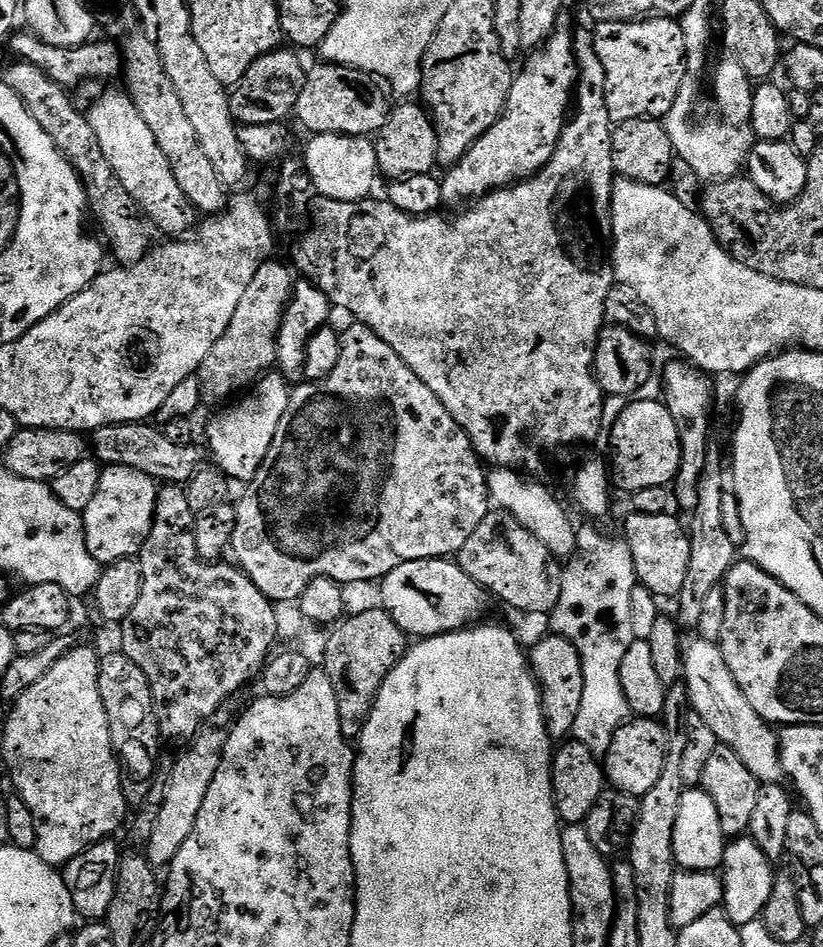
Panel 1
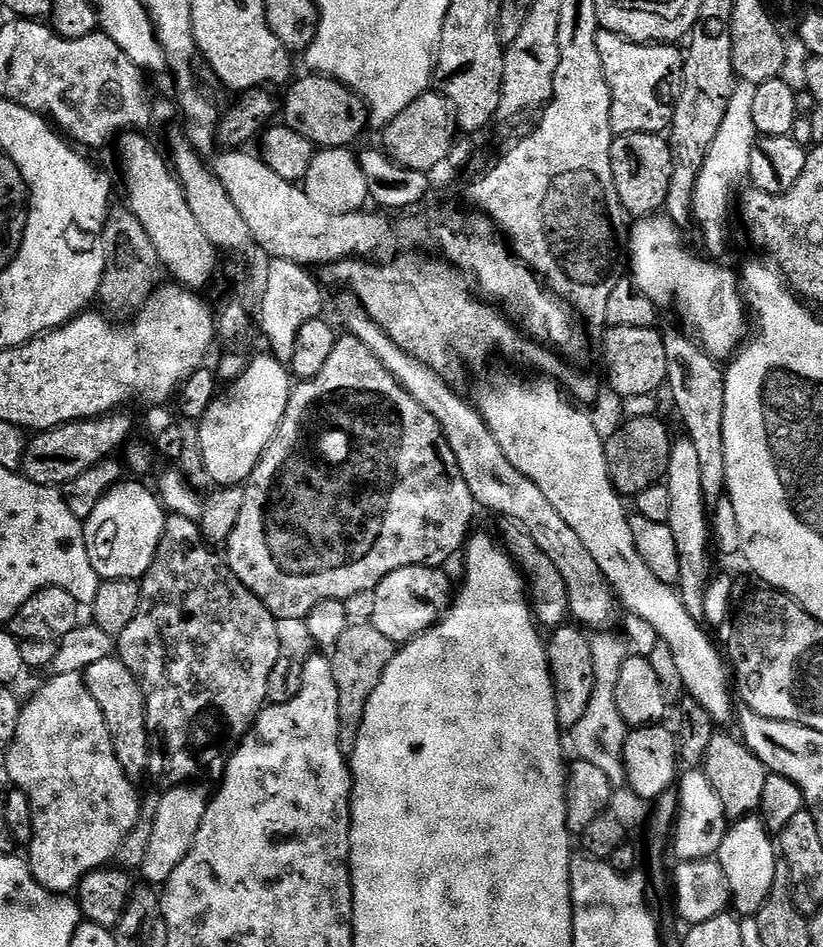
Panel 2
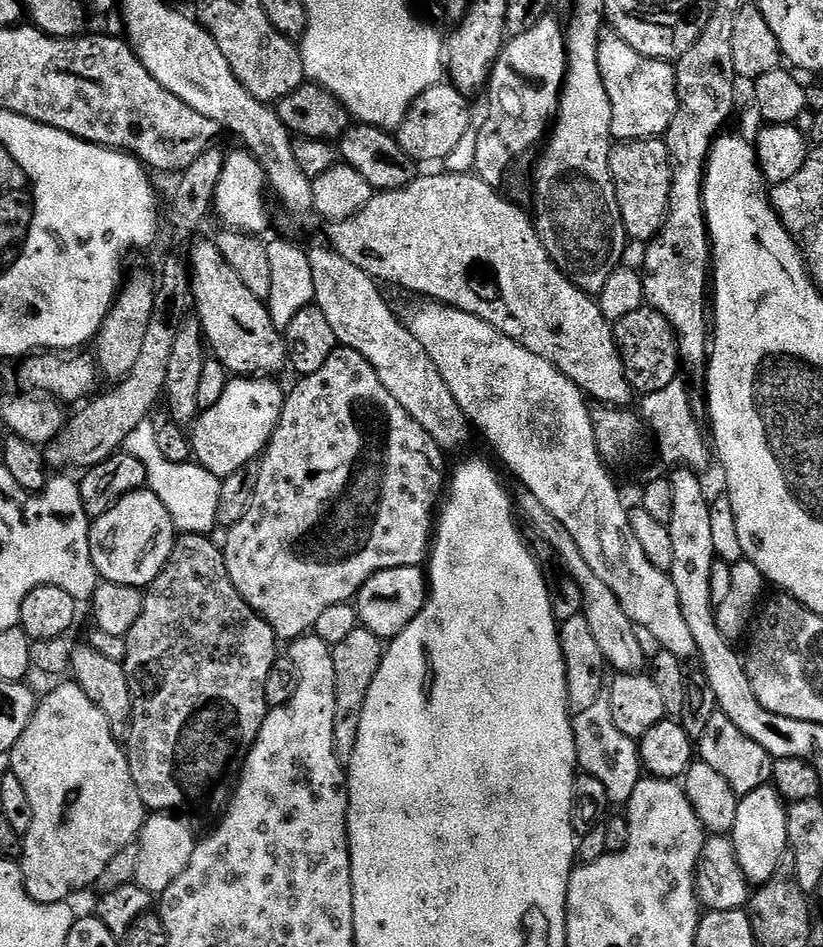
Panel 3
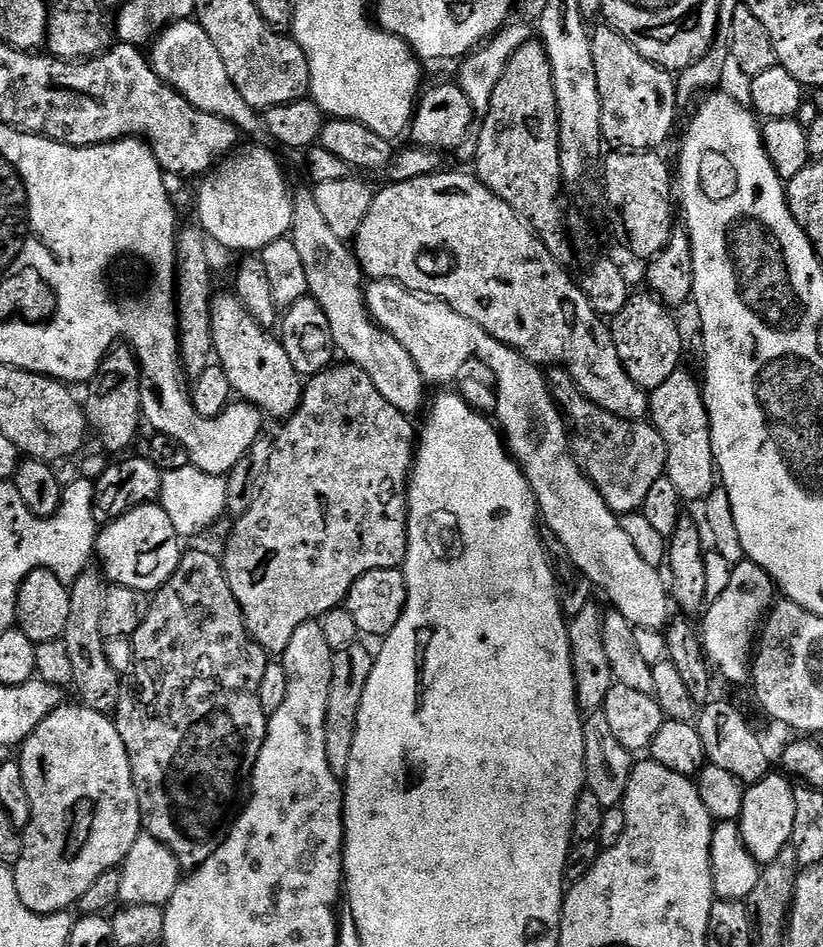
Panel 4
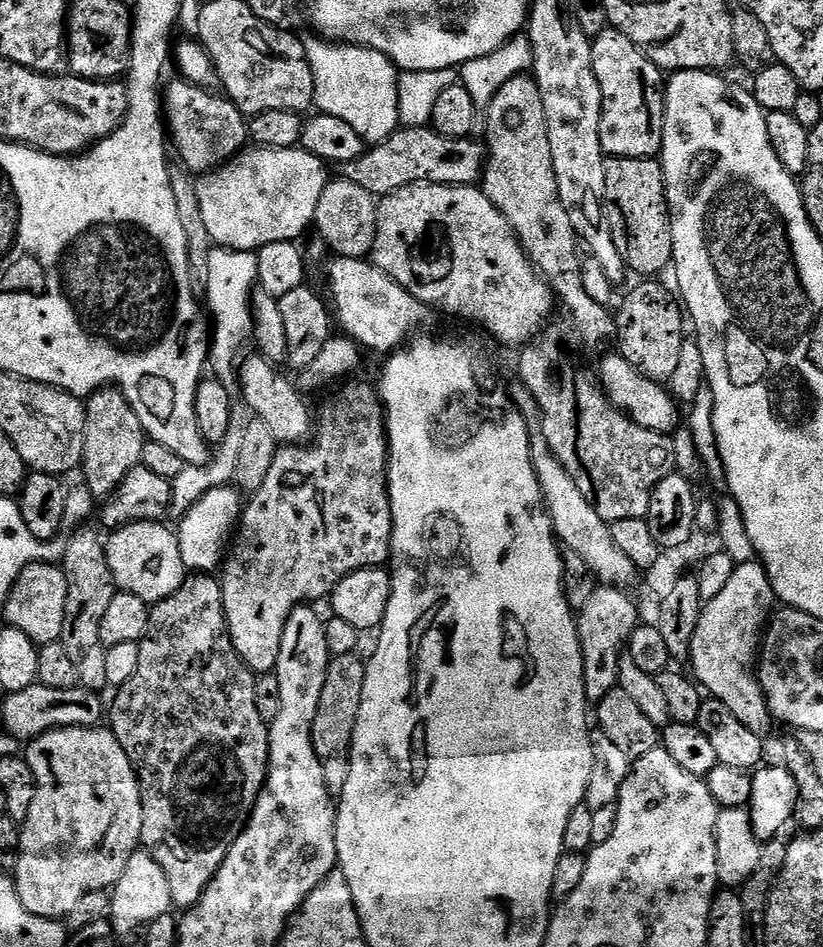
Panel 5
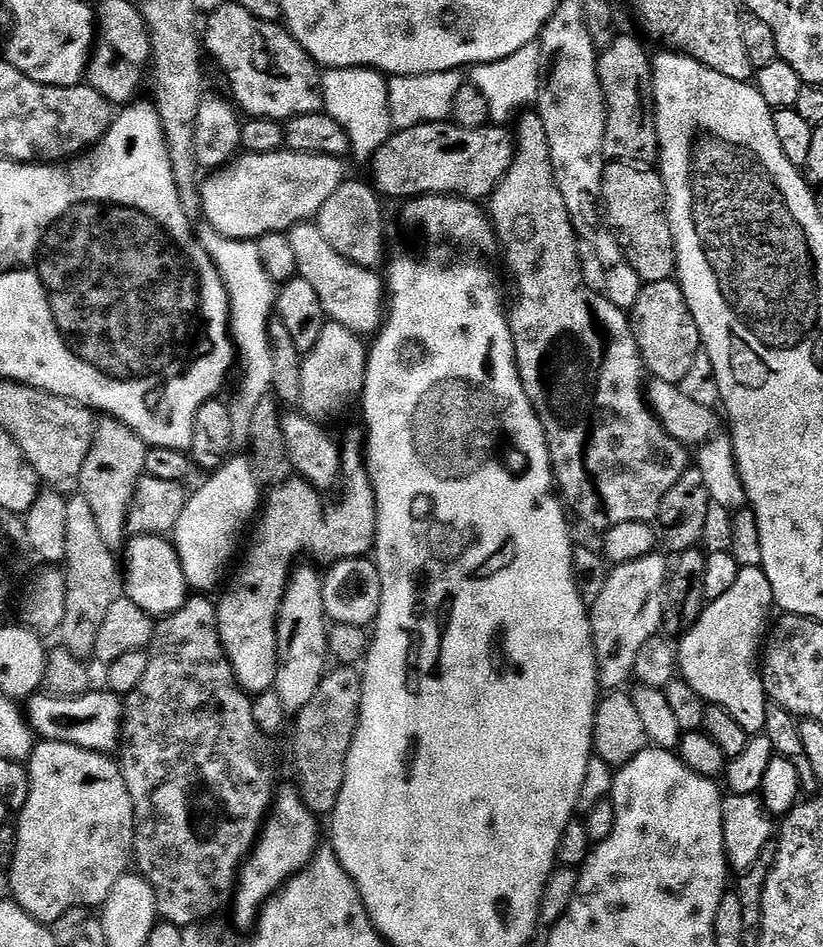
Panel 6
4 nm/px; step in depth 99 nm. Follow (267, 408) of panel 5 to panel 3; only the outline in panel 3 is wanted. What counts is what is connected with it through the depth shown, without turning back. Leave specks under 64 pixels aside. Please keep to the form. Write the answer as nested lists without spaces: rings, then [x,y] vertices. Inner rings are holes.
[[[204,240],[191,245],[190,273],[192,275],[192,298],[194,301],[194,312],[198,317],[203,338],[211,355],[222,362],[222,366],[233,377],[248,376],[247,378],[272,378],[286,368],[288,364],[288,346],[286,336],[281,329],[274,326],[274,322],[268,313],[265,301],[254,298],[245,284],[234,274],[230,262],[226,262],[220,253],[219,243]]]

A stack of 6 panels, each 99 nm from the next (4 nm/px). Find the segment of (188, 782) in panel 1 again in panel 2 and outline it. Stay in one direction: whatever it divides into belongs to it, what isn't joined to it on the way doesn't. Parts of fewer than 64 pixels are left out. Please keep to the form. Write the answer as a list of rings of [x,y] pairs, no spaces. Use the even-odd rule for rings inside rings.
[[[172,786],[172,789],[161,795],[158,802],[158,814],[154,818],[154,830],[150,834],[150,846],[146,846],[146,858],[142,875],[152,886],[163,886],[168,883],[170,874],[186,858],[194,838],[198,834],[198,826],[202,826],[202,818],[208,809],[209,797],[204,796],[200,786]]]

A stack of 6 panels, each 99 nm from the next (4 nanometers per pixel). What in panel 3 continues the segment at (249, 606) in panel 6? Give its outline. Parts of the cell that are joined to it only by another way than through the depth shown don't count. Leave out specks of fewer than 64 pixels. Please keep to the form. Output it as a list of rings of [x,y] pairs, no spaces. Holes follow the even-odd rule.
[[[337,346],[330,358],[326,358],[326,366],[322,366],[322,370],[295,382],[297,384],[293,386],[292,392],[290,388],[285,395],[280,421],[267,449],[259,457],[261,469],[250,508],[240,522],[227,529],[228,541],[222,544],[226,570],[230,570],[230,580],[234,582],[238,594],[242,594],[244,601],[260,613],[280,642],[291,642],[311,633],[326,606],[355,601],[362,586],[374,578],[374,574],[395,568],[421,567],[430,555],[438,509],[445,499],[446,485],[450,479],[450,464],[444,461],[445,449],[434,442],[434,438],[430,438],[430,434],[426,434],[426,430],[422,430],[422,426],[402,408],[402,402],[398,402],[398,398],[394,398],[394,394],[382,386],[382,378],[378,378],[374,366],[370,366],[370,362],[366,362],[358,350]]]

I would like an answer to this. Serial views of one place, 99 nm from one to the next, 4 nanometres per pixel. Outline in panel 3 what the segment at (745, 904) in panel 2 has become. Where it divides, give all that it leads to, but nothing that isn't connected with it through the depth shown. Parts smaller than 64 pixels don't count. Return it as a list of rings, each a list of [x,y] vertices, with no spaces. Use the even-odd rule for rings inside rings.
[[[765,786],[750,794],[739,797],[738,818],[734,818],[734,826],[730,839],[734,846],[734,854],[738,854],[738,866],[742,866],[742,874],[748,879],[749,885],[759,886],[771,878],[778,866],[786,859],[788,852],[788,810],[786,801],[775,787]]]

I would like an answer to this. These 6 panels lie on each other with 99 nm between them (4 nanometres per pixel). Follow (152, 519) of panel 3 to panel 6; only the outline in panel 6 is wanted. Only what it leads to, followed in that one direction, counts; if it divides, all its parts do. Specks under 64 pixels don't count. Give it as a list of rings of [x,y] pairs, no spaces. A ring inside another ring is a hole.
[[[132,536],[123,552],[124,591],[134,606],[142,606],[148,616],[163,618],[186,603],[190,589],[182,574],[182,562],[176,553],[176,545],[171,539],[162,536]]]

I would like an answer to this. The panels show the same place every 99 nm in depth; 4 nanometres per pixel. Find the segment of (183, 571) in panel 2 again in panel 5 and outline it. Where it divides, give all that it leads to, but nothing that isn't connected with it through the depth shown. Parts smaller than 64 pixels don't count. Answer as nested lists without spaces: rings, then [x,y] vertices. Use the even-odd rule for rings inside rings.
[[[188,574],[185,575],[182,586],[170,594],[170,598],[159,600],[150,608],[150,622],[144,635],[139,641],[138,668],[129,681],[117,687],[112,704],[110,700],[110,731],[116,735],[122,750],[126,750],[126,758],[130,758],[132,769],[136,771],[136,777],[140,780],[140,797],[142,798],[142,834],[140,842],[143,851],[148,852],[162,866],[162,874],[166,874],[166,883],[170,885],[170,898],[177,909],[187,910],[193,908],[202,898],[206,886],[218,874],[230,846],[242,834],[242,830],[248,825],[254,806],[258,802],[258,794],[264,789],[264,783],[268,777],[268,730],[269,725],[264,723],[262,714],[258,714],[258,705],[254,702],[254,690],[256,689],[257,673],[251,672],[242,662],[238,650],[234,650],[234,642],[230,638],[230,630],[226,622],[226,610],[224,599],[220,589],[220,581],[212,574]]]

